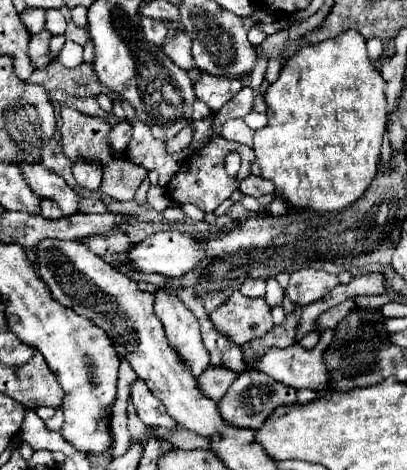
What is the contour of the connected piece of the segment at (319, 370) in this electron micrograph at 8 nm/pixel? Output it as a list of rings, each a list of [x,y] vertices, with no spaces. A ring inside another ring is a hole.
[[[325,330],[321,336],[316,348],[304,350],[298,344],[292,344],[288,348],[268,348],[268,352],[264,356],[256,356],[252,358],[252,368],[268,374],[270,378],[274,378],[276,382],[282,382],[286,386],[292,386],[296,390],[300,388],[310,388],[310,390],[324,390],[328,386],[328,372],[324,370],[324,362],[322,362],[322,352],[329,346],[334,335],[334,330]]]

